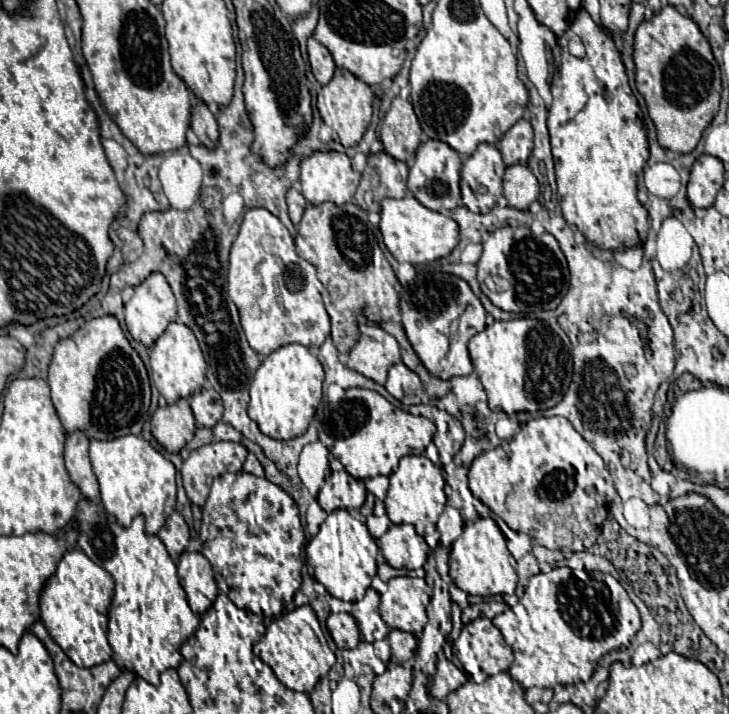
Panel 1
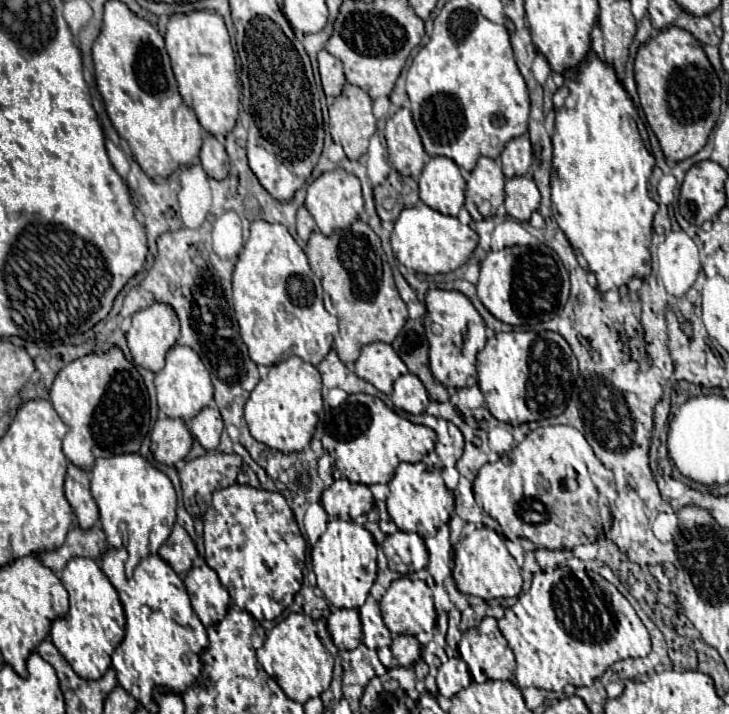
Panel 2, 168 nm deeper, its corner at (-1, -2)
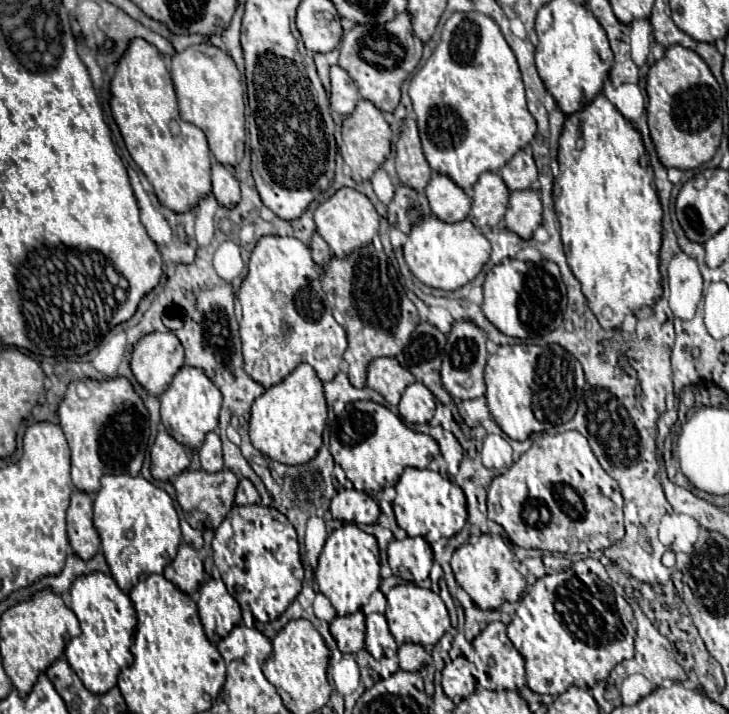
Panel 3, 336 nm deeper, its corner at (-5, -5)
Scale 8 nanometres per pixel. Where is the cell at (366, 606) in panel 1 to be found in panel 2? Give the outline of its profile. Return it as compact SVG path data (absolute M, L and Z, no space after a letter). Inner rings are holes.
M369 595L365 605L359 609L359 617L363 623L363 643L369 649L381 649L391 645L391 633L385 627L379 611L379 603Z

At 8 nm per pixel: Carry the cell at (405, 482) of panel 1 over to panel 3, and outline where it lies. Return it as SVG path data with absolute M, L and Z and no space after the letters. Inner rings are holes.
M405 468L395 488L397 488L397 496L393 500L393 512L395 512L397 524L409 536L421 536L427 542L437 542L439 538L455 536L463 528L467 520L465 494L459 486L443 478L439 472L433 472L429 468L423 468L423 470Z

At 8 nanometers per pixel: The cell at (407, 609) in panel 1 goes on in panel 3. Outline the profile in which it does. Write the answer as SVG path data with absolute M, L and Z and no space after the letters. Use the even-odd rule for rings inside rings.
M399 584L389 590L385 618L389 622L389 630L391 630L393 638L399 644L415 642L421 646L433 646L451 628L447 608L443 604L443 600L439 598L439 594L435 594L433 590L427 590L427 588L419 588L415 584Z

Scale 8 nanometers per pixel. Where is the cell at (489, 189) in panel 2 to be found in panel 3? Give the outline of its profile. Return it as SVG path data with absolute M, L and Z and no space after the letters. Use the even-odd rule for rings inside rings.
M483 172L473 186L473 204L469 220L475 228L491 226L495 228L505 216L509 202L509 188L497 172Z

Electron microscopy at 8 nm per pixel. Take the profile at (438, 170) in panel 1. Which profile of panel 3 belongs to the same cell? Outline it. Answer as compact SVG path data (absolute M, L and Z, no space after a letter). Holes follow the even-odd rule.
M433 172L431 182L425 188L431 212L443 222L465 220L471 210L471 200L461 186L457 186L449 176Z

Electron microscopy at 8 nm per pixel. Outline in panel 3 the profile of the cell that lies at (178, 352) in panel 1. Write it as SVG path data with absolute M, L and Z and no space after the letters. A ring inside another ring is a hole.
M181 366L173 376L167 390L159 396L161 400L161 422L165 430L185 444L187 448L201 446L207 432L217 430L219 426L219 410L221 410L221 392L219 388L203 374L203 370L195 366Z

